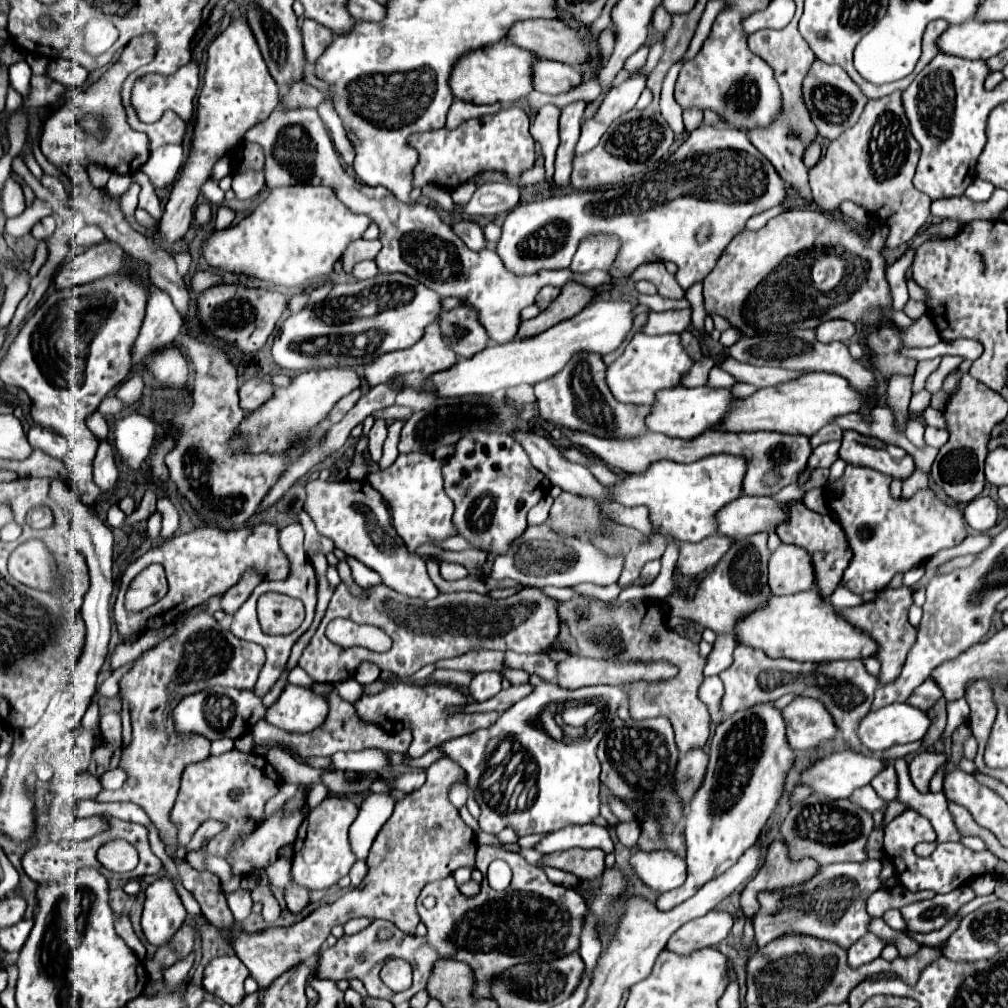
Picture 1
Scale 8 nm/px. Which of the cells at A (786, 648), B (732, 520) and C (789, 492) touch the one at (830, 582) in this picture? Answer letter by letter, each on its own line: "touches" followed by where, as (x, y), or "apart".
A: touches (820, 595)
B: touches (782, 520)
C: touches (793, 500)

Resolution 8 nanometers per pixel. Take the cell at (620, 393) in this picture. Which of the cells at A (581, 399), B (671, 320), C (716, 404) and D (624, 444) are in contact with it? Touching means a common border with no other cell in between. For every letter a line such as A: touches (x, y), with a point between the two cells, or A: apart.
A: touches (613, 395)
B: touches (658, 335)
C: touches (662, 388)
D: apart

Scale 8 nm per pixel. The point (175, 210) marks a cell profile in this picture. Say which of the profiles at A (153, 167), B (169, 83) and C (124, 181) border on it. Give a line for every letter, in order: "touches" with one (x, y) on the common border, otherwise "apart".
A: touches (178, 172)
B: touches (196, 96)
C: apart

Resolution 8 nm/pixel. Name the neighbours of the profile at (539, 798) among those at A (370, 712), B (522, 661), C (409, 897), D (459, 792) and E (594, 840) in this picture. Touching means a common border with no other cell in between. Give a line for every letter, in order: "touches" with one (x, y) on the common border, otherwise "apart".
A: touches (471, 731)
B: touches (542, 678)
C: touches (461, 768)
D: touches (467, 785)
E: touches (568, 825)

